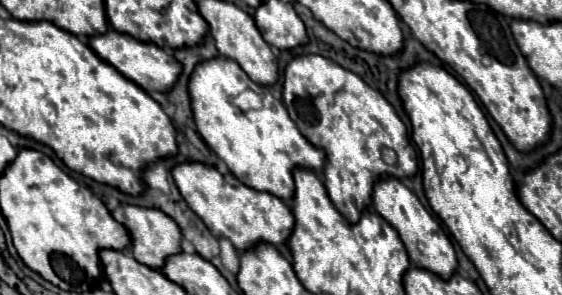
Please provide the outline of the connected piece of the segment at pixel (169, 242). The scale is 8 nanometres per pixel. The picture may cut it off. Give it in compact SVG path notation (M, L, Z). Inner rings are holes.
M118 206L112 212L112 216L114 216L116 222L120 222L128 230L128 234L132 238L132 246L130 246L132 256L140 264L144 264L144 266L148 266L152 270L160 270L160 264L164 264L164 256L172 256L172 252L180 252L182 250L180 248L180 242L182 242L180 228L176 228L174 220L168 218L168 216L164 216L164 212L160 212L156 208ZM174 236L176 236L176 240L174 240Z

